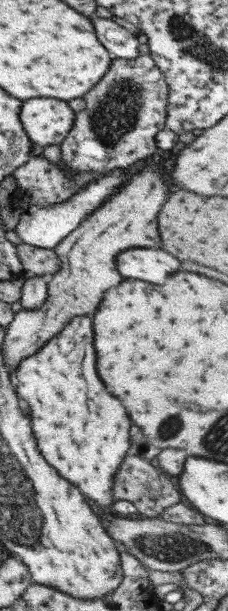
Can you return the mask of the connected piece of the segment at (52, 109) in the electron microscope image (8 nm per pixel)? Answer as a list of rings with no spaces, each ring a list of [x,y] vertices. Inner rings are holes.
[[[25,100],[21,122],[37,146],[60,145],[73,128],[73,110],[63,100]]]

